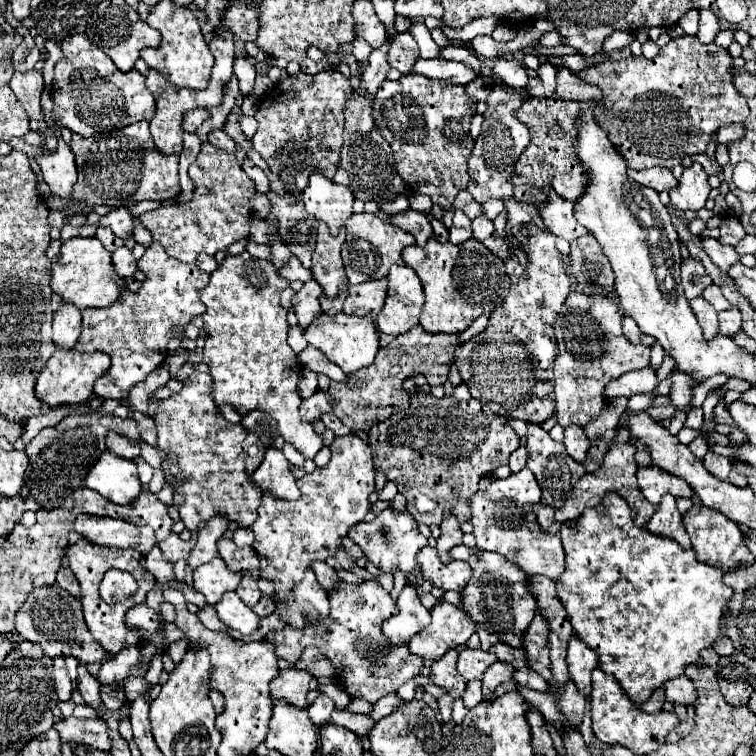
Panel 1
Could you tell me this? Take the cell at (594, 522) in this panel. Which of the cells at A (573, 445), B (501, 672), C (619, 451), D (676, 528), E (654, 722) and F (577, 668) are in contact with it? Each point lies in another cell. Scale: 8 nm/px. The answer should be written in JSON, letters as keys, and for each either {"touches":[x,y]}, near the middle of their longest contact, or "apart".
{"A":"apart","B":"apart","C":{"touches":[627,504]},"D":{"touches":[666,537]},"E":{"touches":[620,685]},"F":{"touches":[589,648]}}

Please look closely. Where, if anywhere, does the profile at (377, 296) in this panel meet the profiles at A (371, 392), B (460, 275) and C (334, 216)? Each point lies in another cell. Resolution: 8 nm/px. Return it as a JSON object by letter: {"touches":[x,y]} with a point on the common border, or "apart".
{"A":"apart","B":"apart","C":"apart"}

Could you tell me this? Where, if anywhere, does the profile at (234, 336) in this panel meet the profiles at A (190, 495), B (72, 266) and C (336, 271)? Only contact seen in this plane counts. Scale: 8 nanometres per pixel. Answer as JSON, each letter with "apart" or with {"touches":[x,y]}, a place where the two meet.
{"A":{"touches":[212,390]},"B":"apart","C":"apart"}

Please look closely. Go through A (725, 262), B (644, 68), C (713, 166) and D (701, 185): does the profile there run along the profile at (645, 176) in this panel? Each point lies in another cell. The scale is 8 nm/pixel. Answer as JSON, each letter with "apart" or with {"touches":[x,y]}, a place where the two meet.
{"A":"apart","B":{"touches":[649,167]},"C":"apart","D":{"touches":[675,186]}}

